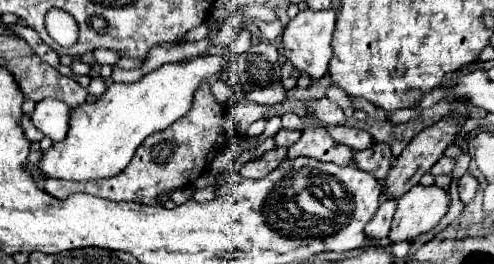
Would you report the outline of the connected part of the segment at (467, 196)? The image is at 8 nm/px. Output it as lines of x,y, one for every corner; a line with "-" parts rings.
465,174
465,176
461,176
459,178
459,200
463,202
463,204
469,204
471,200
473,200
473,196
475,196
475,192
477,192
477,180
471,176
471,174

